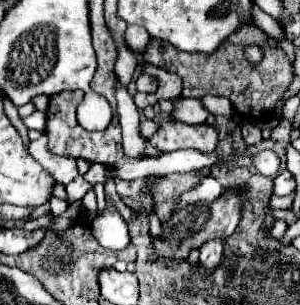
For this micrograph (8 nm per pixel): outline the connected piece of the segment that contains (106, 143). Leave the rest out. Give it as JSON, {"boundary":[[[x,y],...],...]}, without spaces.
{"boundary":[[[64,91],[50,97],[50,105],[46,111],[46,135],[48,135],[48,151],[54,155],[68,155],[76,159],[88,159],[92,163],[116,163],[124,157],[122,153],[122,133],[116,117],[102,133],[84,131],[76,121],[76,107],[82,101],[84,91]]]}

